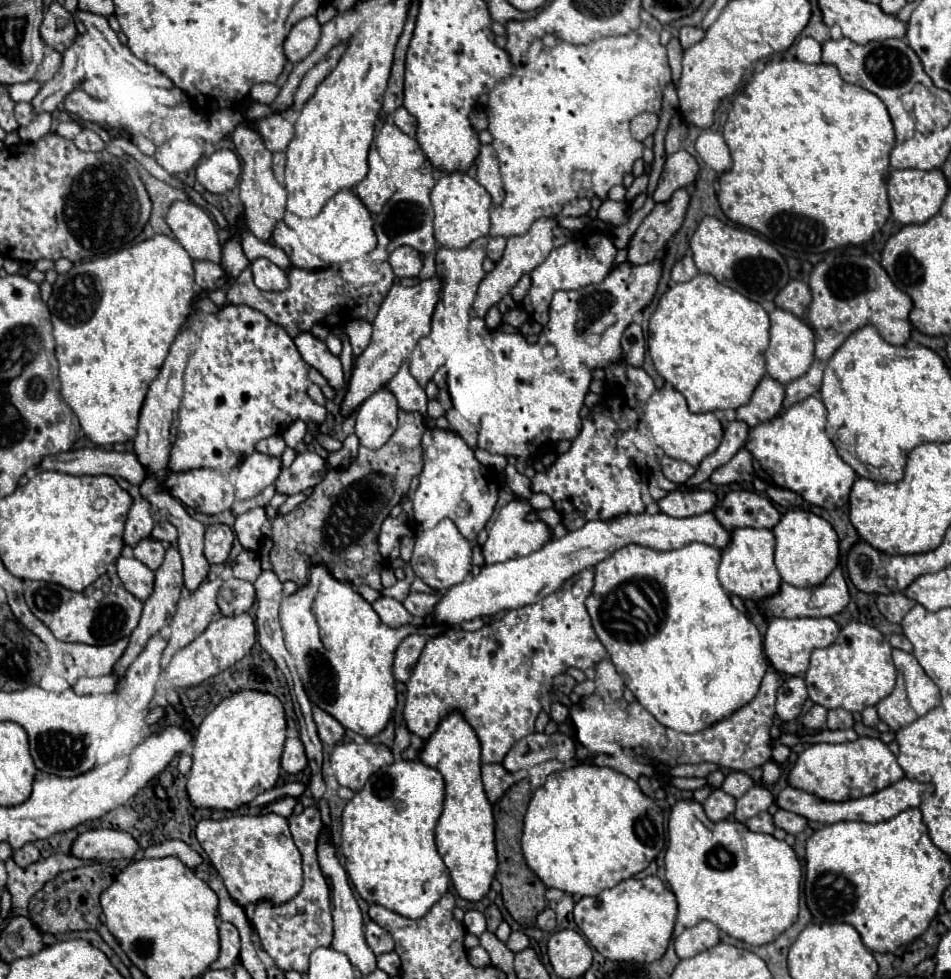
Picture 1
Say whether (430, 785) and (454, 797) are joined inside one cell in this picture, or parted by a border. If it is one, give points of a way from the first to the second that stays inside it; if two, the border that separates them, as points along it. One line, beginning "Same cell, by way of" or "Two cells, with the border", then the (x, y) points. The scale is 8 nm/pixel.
Two cells, with the border (418, 759), (423, 764), (438, 770), (441, 776), (443, 776), (445, 783), (444, 808), (436, 825), (435, 842), (445, 866), (449, 869), (450, 877)

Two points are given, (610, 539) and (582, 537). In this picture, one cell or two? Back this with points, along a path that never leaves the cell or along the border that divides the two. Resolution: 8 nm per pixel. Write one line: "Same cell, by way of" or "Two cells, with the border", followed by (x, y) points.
Same cell, by way of (604, 531)

